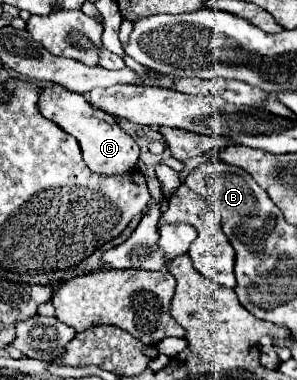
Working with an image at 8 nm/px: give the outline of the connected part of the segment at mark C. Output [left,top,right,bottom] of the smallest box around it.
[39,85,139,175]

